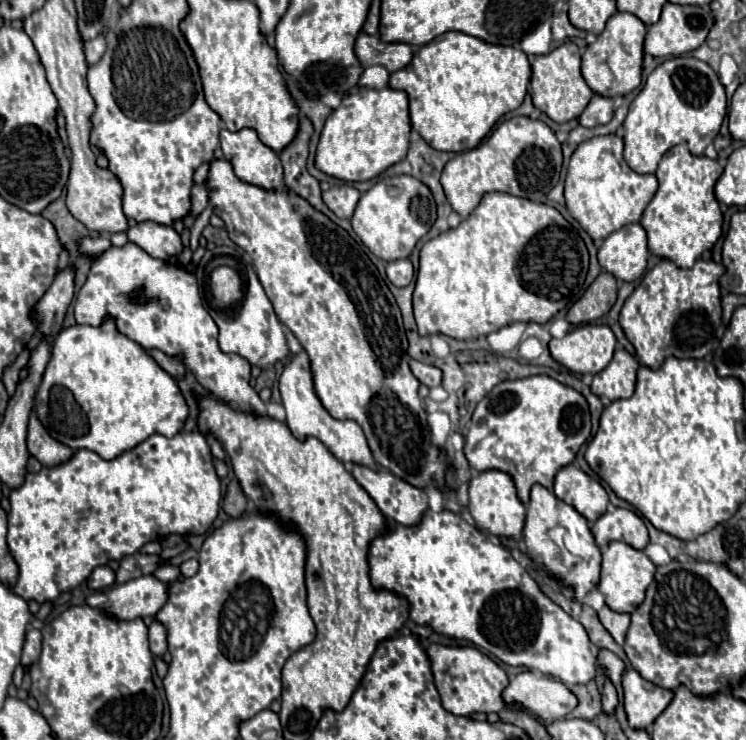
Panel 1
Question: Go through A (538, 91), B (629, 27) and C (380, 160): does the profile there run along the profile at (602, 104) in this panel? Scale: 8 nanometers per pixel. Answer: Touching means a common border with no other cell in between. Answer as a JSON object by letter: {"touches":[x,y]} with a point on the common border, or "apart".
{"A":{"touches":[585,107]},"B":{"touches":[604,96]},"C":"apart"}

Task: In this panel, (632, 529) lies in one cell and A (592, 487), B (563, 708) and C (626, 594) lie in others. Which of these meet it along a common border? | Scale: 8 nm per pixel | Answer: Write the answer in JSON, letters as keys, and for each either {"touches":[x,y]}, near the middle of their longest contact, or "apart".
{"A":{"touches":[599,517]},"B":"apart","C":{"touches":[625,544]}}

